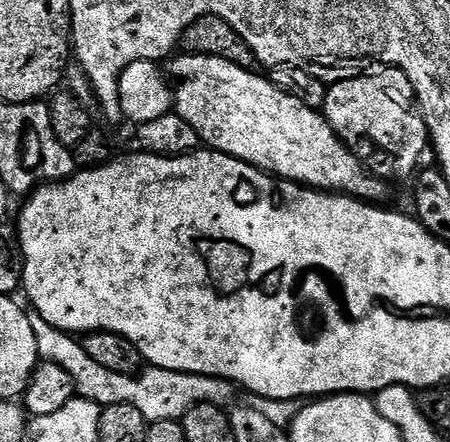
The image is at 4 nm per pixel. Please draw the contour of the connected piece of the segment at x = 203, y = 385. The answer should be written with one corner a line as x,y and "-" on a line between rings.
35,317
32,325
35,337
38,338
41,359
64,367
74,380
75,393
81,399
93,401
102,408
107,407
107,404
116,404
112,406
129,404
134,406
134,410
140,413
145,421
153,420
151,422
153,425
164,426
169,422
183,421
184,415
199,404
228,406
233,403
231,400
234,385
231,380
219,380
217,376
199,376
154,367
149,367
143,374
135,376
118,374
114,370
106,370
106,366
95,362
73,335
57,330
45,319

